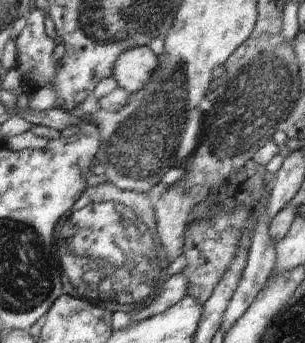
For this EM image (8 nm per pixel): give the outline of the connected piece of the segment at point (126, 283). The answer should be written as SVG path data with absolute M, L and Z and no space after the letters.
M115 184L88 187L54 229L53 247L57 252L62 272L74 285L74 292L84 300L108 309L112 314L122 310L132 314L142 309L160 292L168 278L166 269L171 260L157 234L155 209L150 205L148 193L124 192Z

